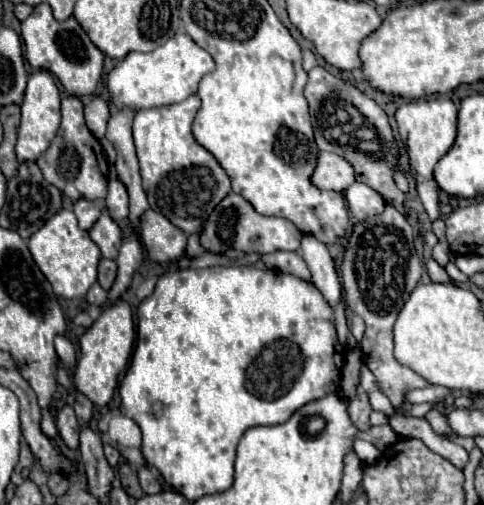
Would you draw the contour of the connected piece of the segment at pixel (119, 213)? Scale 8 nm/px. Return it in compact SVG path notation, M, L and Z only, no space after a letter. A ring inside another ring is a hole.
M109 180L109 192L105 198L105 206L109 208L111 216L119 222L123 218L129 218L129 196L127 188L119 180Z

